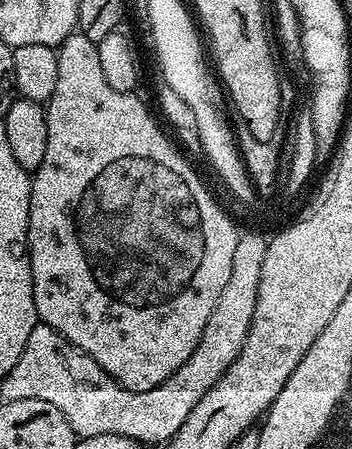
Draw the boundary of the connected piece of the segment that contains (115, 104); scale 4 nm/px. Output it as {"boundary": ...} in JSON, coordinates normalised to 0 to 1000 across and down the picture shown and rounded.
{"boundary":[[[207,73],[182,96],[170,98],[165,107],[165,189],[153,189],[153,207],[139,216],[125,249],[131,287],[136,290],[131,296],[131,350],[119,350],[119,367],[88,392],[85,483],[80,486],[80,570],[91,592],[91,633],[97,635],[97,679],[102,682],[105,713],[142,724],[165,742],[176,742],[176,751],[188,751],[222,777],[233,777],[233,786],[244,786],[267,804],[278,804],[278,813],[290,813],[290,822],[301,822],[301,831],[313,842],[335,849],[349,862],[372,871],[412,871],[415,866],[438,866],[438,857],[460,857],[460,849],[480,844],[540,795],[540,786],[551,786],[551,777],[585,733],[585,715],[597,715],[597,697],[608,697],[608,679],[619,679],[619,661],[631,661],[631,644],[642,644],[642,624],[653,619],[653,588],[665,581],[665,546],[676,530],[676,512],[670,514],[668,501],[659,499],[656,483],[602,445],[599,430],[580,419],[580,408],[557,392],[554,376],[531,363],[537,356],[517,343],[514,330],[486,307],[477,312],[466,303],[469,285],[449,272],[440,254],[432,258],[420,249],[418,234],[392,214],[395,209],[369,203],[313,198],[313,189],[301,189],[301,171],[293,167],[290,145],[278,136],[278,109],[273,96],[256,91],[256,82]]]}

